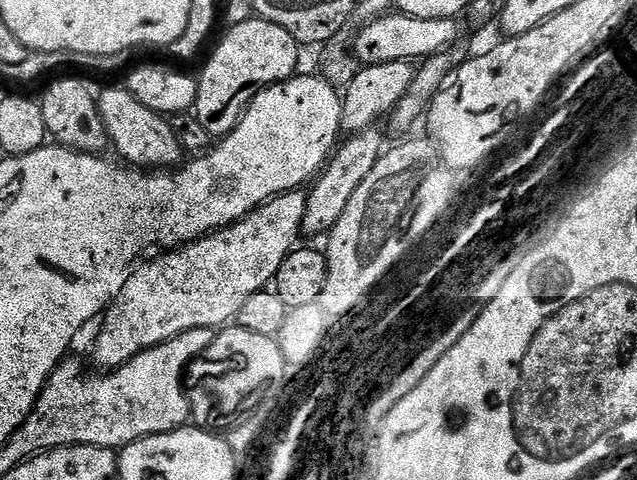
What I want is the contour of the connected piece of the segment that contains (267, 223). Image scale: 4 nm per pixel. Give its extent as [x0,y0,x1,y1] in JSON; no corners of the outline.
[93,188,309,371]

